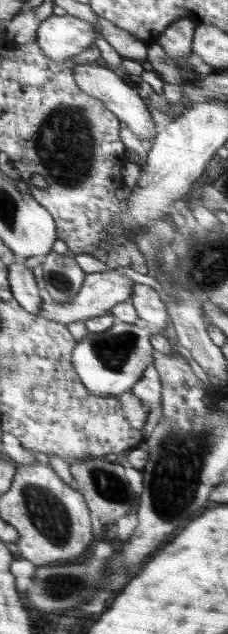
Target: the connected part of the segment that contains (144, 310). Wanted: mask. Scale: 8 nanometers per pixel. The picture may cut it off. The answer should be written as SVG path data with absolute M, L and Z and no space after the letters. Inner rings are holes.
M136 283L132 285L132 292L128 299L136 309L137 317L141 317L150 325L166 329L168 324L167 307L159 298L159 293L150 286Z

